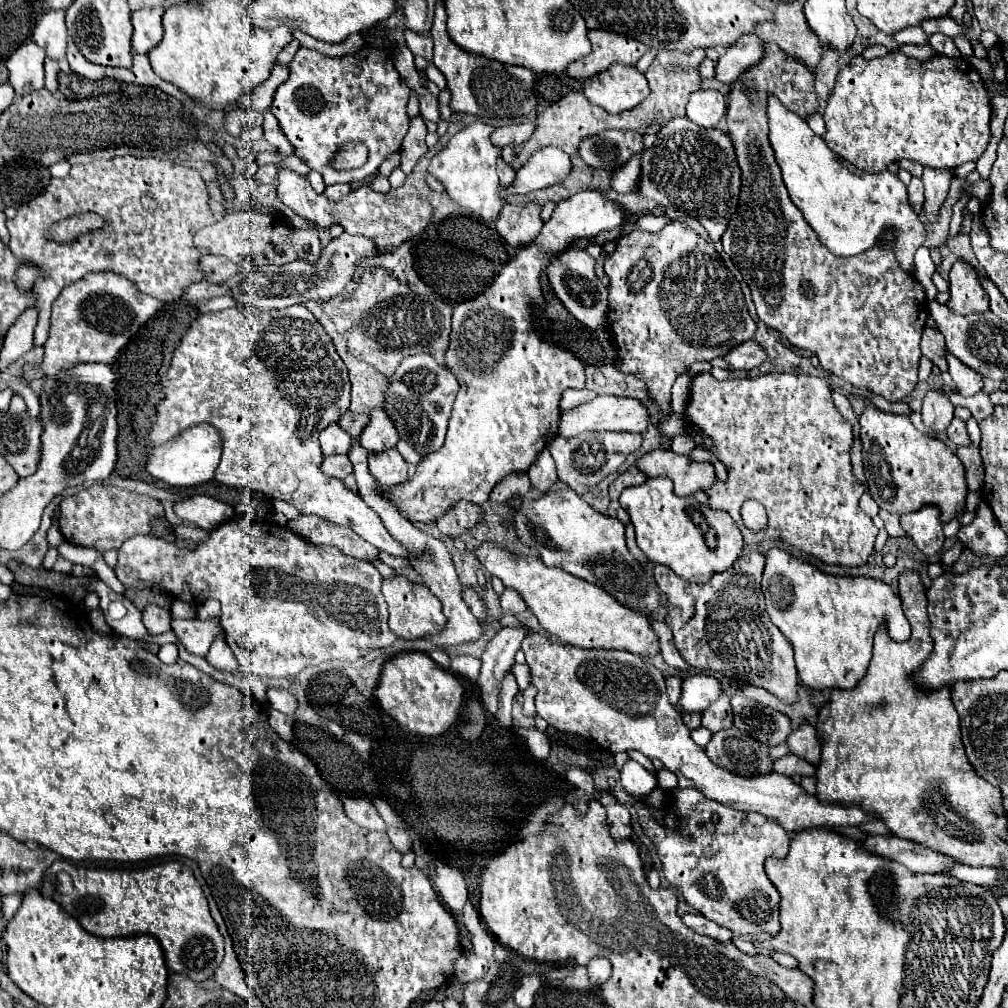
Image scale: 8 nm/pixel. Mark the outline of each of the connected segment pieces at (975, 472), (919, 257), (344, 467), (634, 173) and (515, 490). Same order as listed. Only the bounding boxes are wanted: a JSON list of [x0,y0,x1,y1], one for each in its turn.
[[957,444,983,490],[915,246,937,300],[321,454,353,480],[611,156,641,194],[489,474,529,504]]

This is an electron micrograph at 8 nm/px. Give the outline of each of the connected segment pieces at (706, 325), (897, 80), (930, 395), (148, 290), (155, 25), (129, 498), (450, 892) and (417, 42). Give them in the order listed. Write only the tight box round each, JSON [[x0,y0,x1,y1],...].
[[605,222,757,422],[823,50,991,172],[923,390,953,432],[7,156,215,346],[131,6,165,54],[59,484,163,552],[433,860,467,916],[405,28,433,62]]

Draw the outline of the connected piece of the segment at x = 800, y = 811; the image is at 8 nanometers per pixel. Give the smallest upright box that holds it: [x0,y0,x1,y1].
[523,634,879,832]

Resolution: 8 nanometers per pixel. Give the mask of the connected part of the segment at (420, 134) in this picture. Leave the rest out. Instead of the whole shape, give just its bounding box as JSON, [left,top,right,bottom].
[401,116,427,174]

